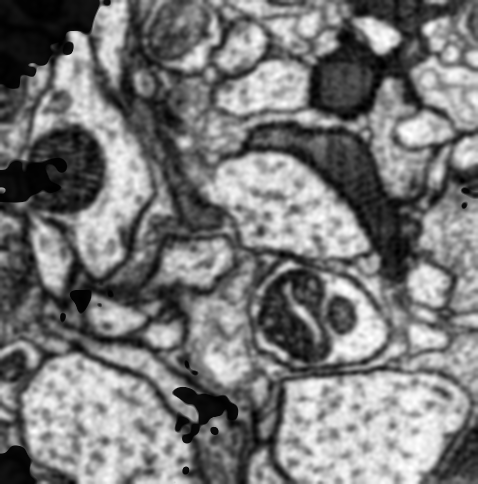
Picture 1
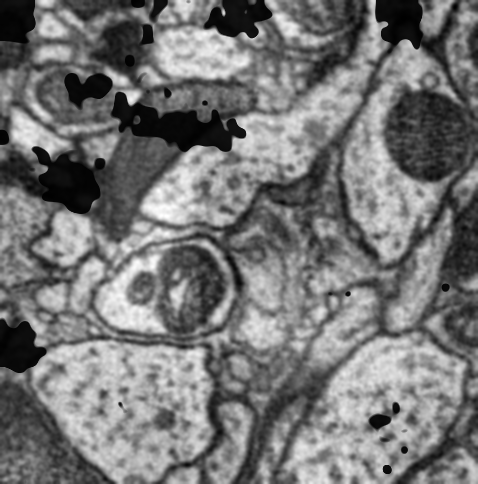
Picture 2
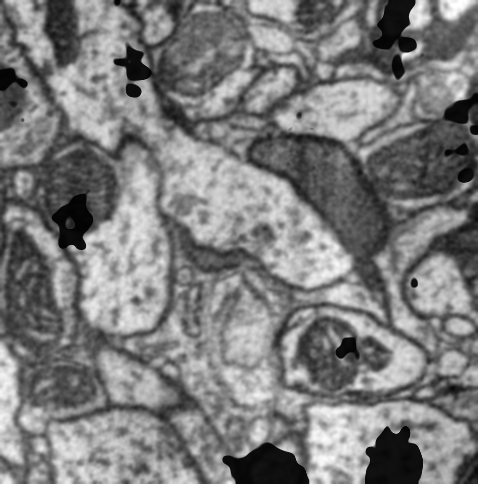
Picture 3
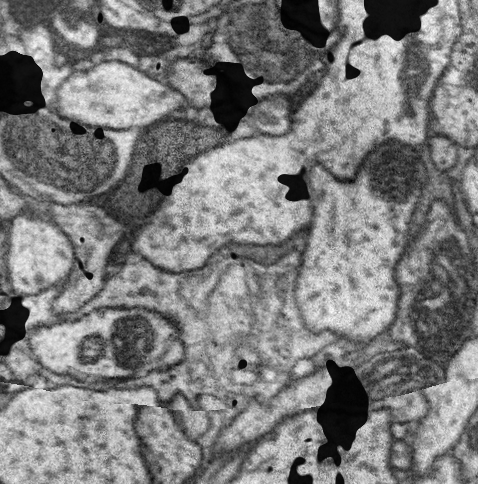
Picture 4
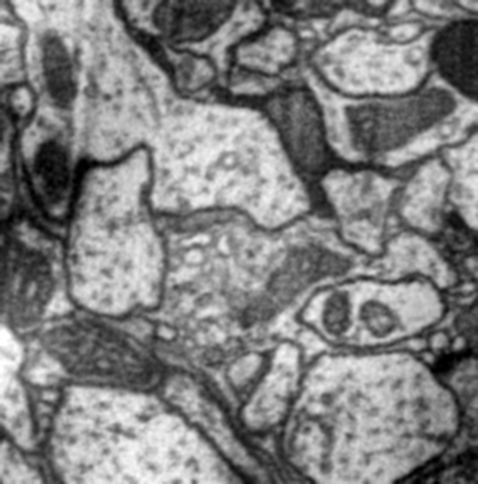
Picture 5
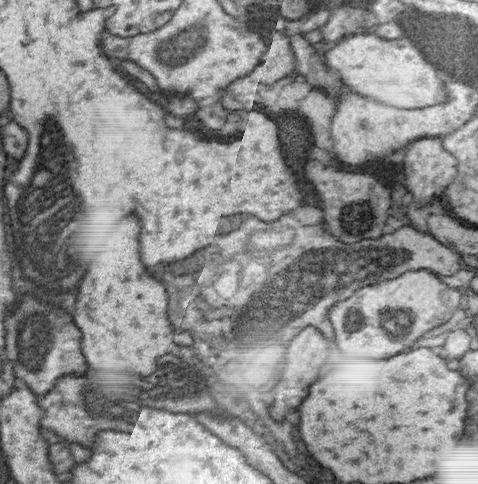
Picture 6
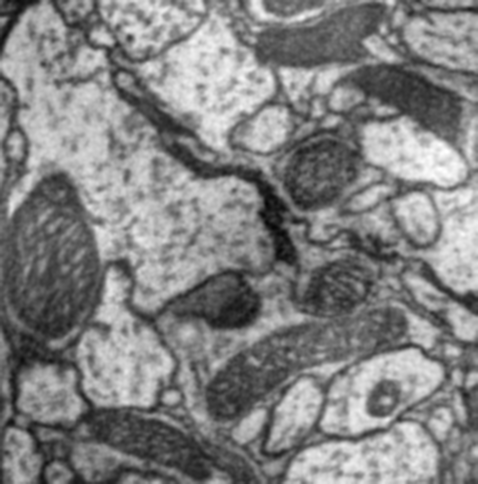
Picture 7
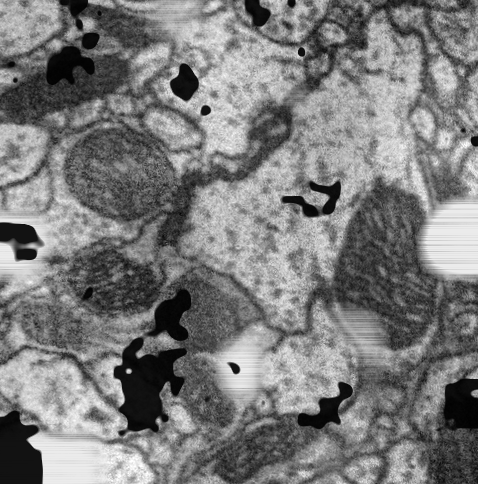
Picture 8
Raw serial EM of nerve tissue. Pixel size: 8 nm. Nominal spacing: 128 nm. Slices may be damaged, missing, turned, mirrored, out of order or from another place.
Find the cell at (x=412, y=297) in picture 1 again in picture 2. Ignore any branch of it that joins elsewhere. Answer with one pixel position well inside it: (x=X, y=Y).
(x=71, y=235)

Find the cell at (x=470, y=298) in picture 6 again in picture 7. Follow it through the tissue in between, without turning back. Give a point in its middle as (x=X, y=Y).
(x=462, y=414)

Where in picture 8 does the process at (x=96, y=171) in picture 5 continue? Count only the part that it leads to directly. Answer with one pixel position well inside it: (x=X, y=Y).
(x=315, y=373)

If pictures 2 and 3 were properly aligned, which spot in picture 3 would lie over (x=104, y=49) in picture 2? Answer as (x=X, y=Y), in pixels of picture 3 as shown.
(x=404, y=112)

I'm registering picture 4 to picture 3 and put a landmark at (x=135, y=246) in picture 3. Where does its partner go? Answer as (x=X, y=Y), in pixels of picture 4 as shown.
(x=338, y=233)

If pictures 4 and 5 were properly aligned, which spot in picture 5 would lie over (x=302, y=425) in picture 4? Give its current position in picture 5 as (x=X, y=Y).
(x=132, y=387)

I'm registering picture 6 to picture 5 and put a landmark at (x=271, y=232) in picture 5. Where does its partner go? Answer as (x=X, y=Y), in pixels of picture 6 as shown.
(x=277, y=234)

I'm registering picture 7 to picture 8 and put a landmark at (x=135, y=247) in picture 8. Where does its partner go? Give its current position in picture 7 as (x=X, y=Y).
(x=302, y=252)

